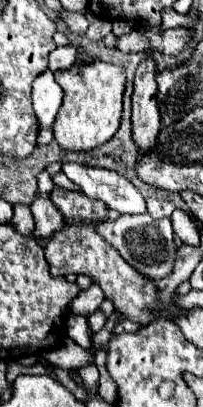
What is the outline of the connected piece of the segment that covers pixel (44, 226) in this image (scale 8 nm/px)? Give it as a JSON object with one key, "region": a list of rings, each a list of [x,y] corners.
{"region":[[[42,171],[38,175],[38,191],[36,191],[36,197],[30,205],[30,209],[34,213],[34,221],[36,221],[36,229],[34,229],[32,237],[50,237],[56,231],[62,231],[66,227],[64,215],[50,201],[50,193],[54,189],[54,183],[50,183],[48,179],[50,179],[50,175],[46,171]]]}

